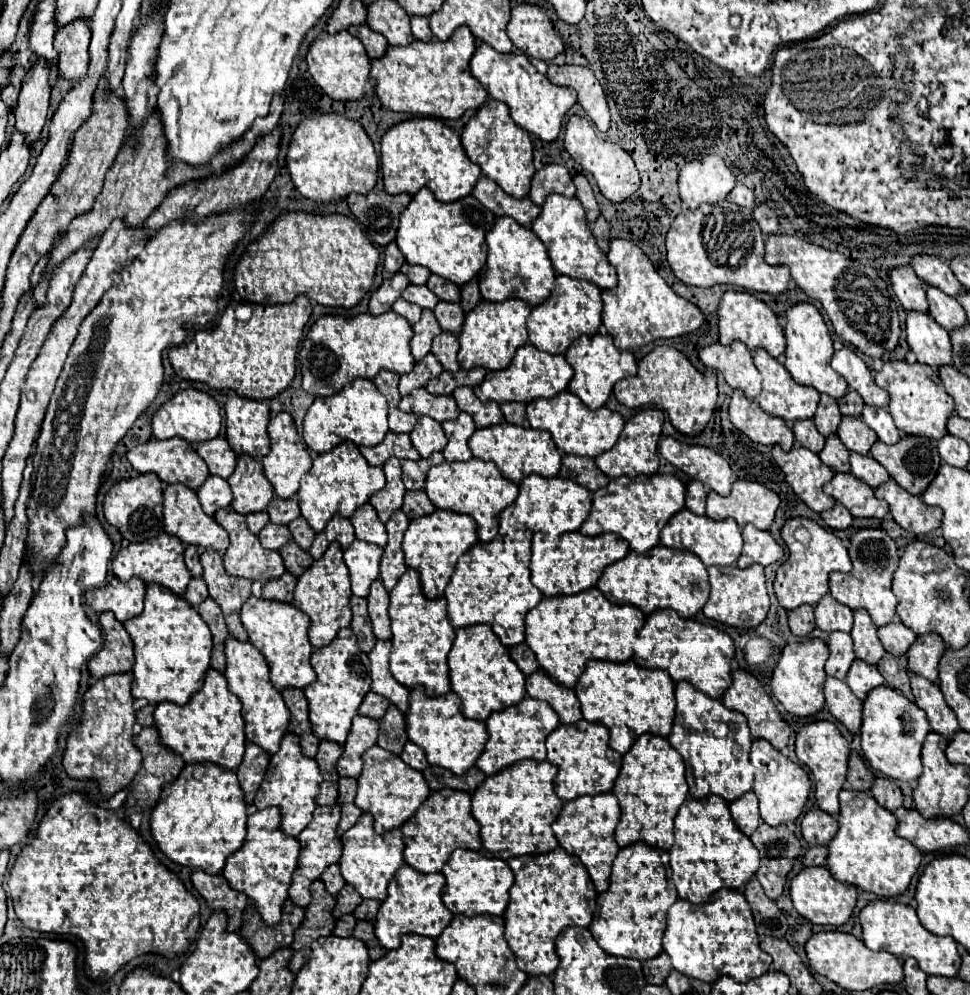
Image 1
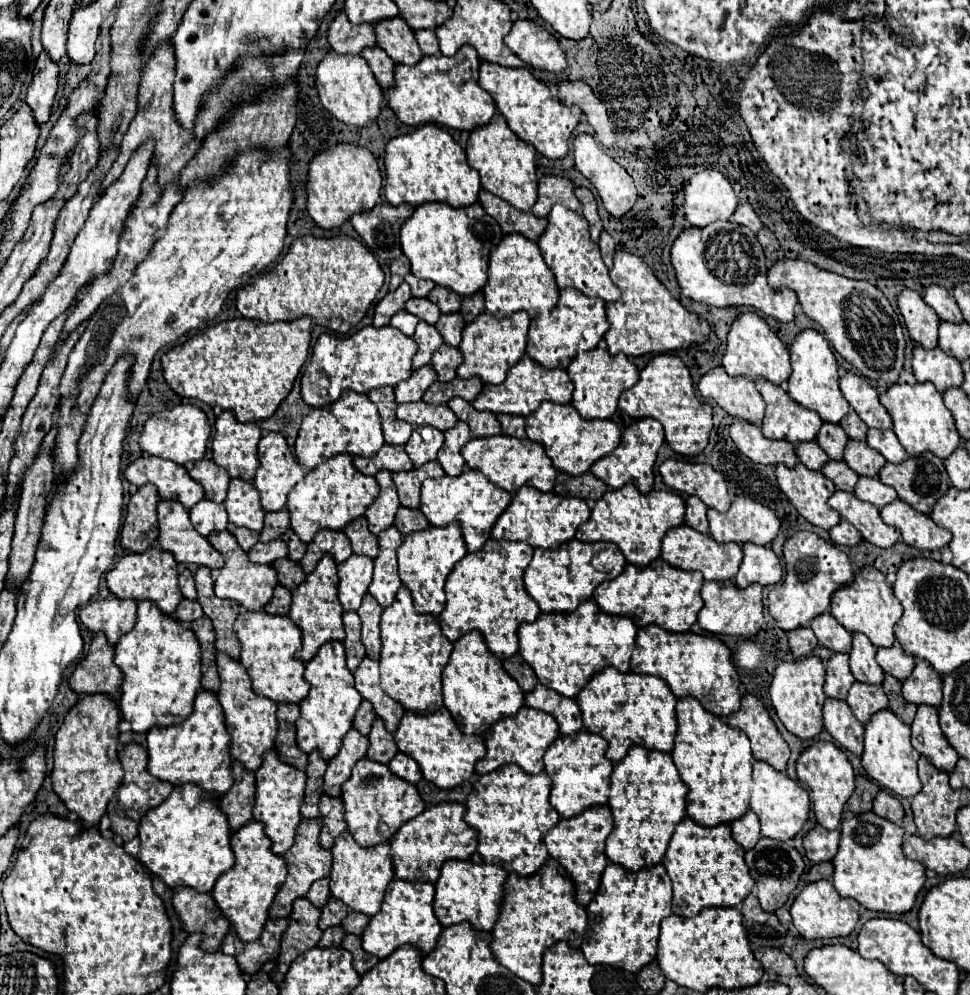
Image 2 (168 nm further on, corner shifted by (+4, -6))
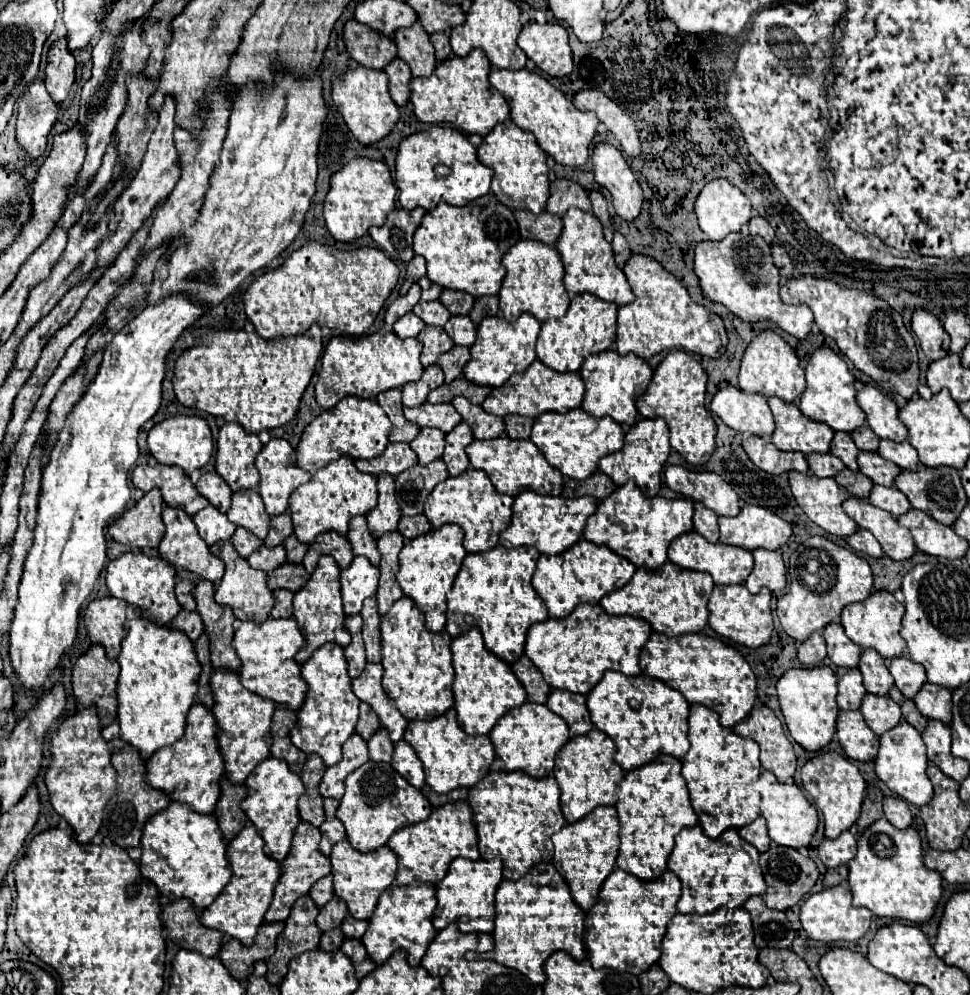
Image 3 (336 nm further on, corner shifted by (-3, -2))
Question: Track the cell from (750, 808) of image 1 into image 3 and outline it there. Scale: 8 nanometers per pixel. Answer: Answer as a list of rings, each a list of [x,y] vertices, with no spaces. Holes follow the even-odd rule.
[[[758,817],[756,821],[740,827],[738,833],[740,833],[742,839],[746,839],[748,843],[752,843],[760,853],[764,849],[768,849],[768,845],[770,845],[770,837],[768,837],[768,829],[766,829],[764,817]]]

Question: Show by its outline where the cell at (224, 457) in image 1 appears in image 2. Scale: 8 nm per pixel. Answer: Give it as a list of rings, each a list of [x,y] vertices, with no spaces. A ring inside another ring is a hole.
[[[201,459],[195,463],[195,467],[189,471],[189,475],[197,483],[201,483],[201,487],[205,491],[205,499],[215,501],[215,503],[225,501],[229,477],[223,467],[217,467],[211,459]]]

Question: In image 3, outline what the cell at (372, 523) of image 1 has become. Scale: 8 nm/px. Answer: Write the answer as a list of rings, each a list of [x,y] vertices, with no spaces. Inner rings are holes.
[[[356,515],[356,517],[350,521],[350,531],[348,531],[346,537],[348,537],[348,541],[352,543],[354,555],[364,555],[364,557],[368,557],[374,565],[380,563],[380,553],[378,553],[378,547],[376,547],[376,539],[370,535],[364,515]]]

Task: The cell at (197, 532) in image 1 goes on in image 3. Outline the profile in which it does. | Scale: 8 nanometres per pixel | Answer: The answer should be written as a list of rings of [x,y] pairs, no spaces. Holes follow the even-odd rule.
[[[166,507],[164,513],[162,513],[162,519],[164,519],[164,525],[166,525],[166,533],[164,533],[164,537],[160,541],[160,547],[158,547],[160,549],[160,557],[170,561],[172,565],[178,565],[178,567],[184,567],[188,571],[198,573],[202,579],[208,579],[212,583],[220,581],[220,577],[224,575],[224,561],[210,553],[206,541],[200,539],[192,517],[188,513],[184,513],[184,509]]]

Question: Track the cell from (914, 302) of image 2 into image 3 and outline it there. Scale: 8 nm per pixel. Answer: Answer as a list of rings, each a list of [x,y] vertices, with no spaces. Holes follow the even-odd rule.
[[[916,309],[912,315],[912,331],[930,361],[948,355],[950,337],[934,313],[930,313],[928,309]]]

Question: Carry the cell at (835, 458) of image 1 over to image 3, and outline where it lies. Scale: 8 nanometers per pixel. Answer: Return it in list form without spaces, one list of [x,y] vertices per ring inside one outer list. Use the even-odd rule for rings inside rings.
[[[844,467],[842,471],[838,471],[836,473],[836,483],[838,485],[844,485],[854,497],[868,497],[868,493],[870,493],[870,489],[872,489],[872,479],[870,477],[866,477],[866,475],[862,475],[860,471],[850,471],[848,467]]]

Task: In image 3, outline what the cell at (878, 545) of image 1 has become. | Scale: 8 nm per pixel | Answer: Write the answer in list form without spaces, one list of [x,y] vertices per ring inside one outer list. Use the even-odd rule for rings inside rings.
[[[874,591],[868,599],[860,603],[850,603],[842,609],[842,627],[846,635],[860,645],[862,649],[872,647],[876,649],[884,659],[898,657],[904,653],[906,641],[900,637],[900,621],[904,615],[904,605],[894,597],[890,591]]]

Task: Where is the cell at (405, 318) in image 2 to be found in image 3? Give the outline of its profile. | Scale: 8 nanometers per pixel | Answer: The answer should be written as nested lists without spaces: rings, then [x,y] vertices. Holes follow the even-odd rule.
[[[412,311],[406,313],[404,317],[400,317],[394,323],[394,331],[398,333],[398,337],[406,339],[406,337],[416,337],[420,333],[420,329],[424,329],[424,321],[420,317],[416,317]]]

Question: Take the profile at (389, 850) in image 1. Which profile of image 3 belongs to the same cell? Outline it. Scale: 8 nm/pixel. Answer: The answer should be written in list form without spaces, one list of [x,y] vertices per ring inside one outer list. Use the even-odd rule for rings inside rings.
[[[348,839],[338,841],[332,847],[330,853],[330,861],[332,861],[332,877],[334,877],[334,893],[346,901],[350,915],[356,919],[370,919],[378,897],[382,895],[384,889],[388,889],[388,885],[392,885],[392,881],[396,879],[396,869],[398,869],[398,857],[396,853],[384,845],[376,851],[370,853],[362,853],[356,851]]]

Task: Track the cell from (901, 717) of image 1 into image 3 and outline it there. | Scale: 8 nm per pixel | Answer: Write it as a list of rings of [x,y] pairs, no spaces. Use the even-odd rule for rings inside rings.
[[[900,721],[896,727],[888,729],[888,733],[878,737],[880,741],[880,749],[878,755],[874,759],[876,765],[876,775],[896,793],[900,795],[904,801],[922,807],[932,799],[932,783],[926,775],[926,747],[922,743],[920,733],[906,721]]]

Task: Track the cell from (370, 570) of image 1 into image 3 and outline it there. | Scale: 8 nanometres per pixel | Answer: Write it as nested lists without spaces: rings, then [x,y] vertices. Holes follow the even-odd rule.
[[[354,557],[350,567],[342,569],[340,583],[342,583],[342,599],[346,615],[360,613],[362,601],[376,593],[378,577],[380,569],[372,565],[366,557]]]

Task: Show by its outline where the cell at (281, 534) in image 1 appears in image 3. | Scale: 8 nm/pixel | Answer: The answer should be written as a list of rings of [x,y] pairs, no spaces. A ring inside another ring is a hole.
[[[262,545],[260,549],[256,549],[250,557],[248,563],[256,569],[262,569],[266,573],[272,573],[272,569],[276,569],[278,565],[282,565],[286,561],[286,549],[282,545],[278,547],[266,547]]]

